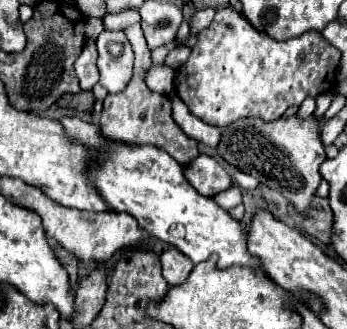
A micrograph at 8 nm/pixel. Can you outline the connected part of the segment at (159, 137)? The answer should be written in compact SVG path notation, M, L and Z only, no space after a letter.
M140 23L126 27L124 33L126 33L126 37L132 43L132 49L136 53L134 75L132 75L130 83L126 85L126 89L122 93L116 93L116 95L108 93L106 95L104 107L102 107L102 115L100 115L100 131L102 131L102 135L106 139L112 139L116 143L124 143L124 145L154 145L154 147L166 151L182 167L186 167L186 165L192 163L192 159L198 157L198 143L194 139L190 139L188 135L184 135L184 131L174 123L170 99L166 95L150 91L146 87L146 83L144 83L146 69L152 65L152 61L150 61L150 49L146 45L146 39L144 39L144 33L140 29Z

